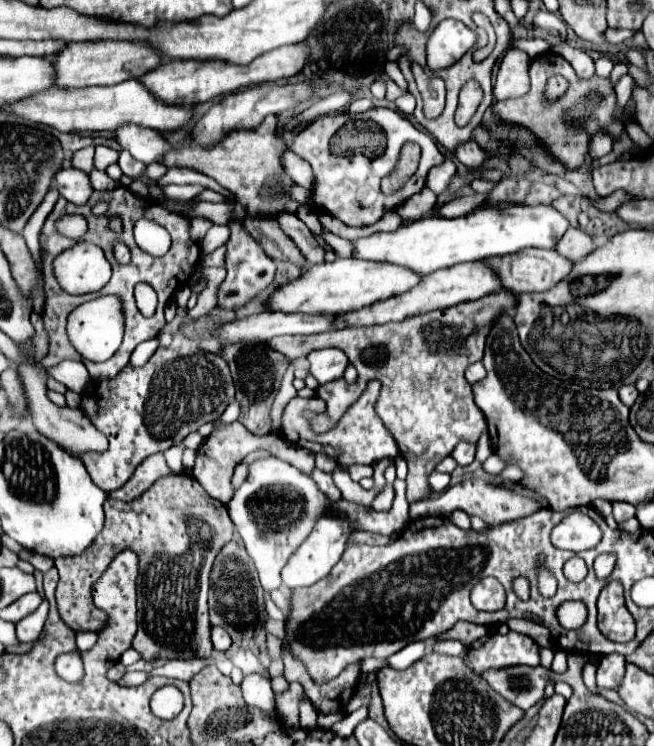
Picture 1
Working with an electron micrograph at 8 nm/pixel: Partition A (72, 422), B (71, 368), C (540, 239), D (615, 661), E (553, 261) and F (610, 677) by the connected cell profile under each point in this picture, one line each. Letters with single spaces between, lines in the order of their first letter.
A
B
C
D F
E

